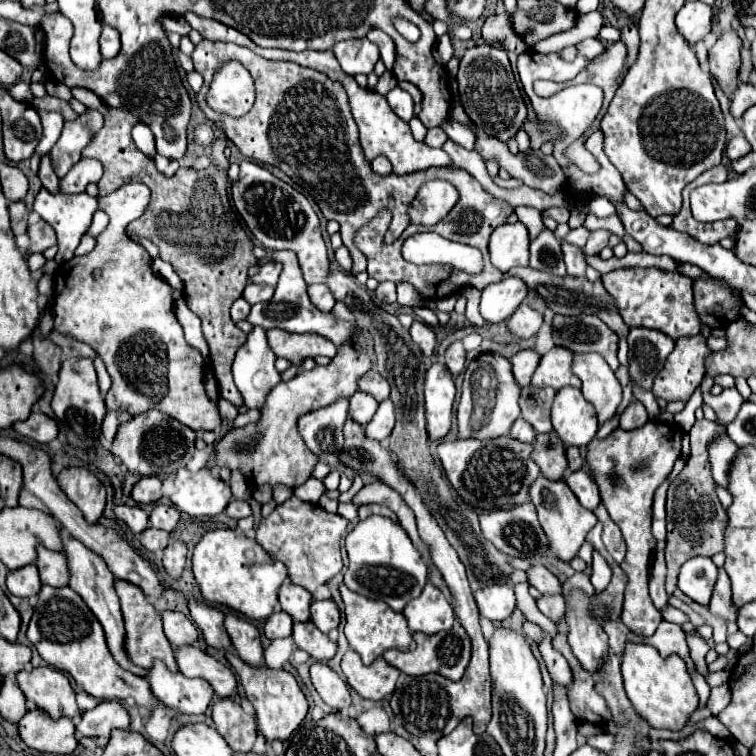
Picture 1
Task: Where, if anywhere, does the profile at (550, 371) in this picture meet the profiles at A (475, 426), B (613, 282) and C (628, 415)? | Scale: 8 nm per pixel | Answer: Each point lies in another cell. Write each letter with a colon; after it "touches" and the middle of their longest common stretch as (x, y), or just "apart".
A: touches (534, 370)
B: apart
C: apart

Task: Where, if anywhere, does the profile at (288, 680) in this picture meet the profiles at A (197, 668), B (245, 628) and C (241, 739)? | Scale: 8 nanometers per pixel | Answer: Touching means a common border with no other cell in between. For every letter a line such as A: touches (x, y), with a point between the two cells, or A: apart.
A: touches (235, 674)
B: touches (244, 660)
C: touches (256, 723)

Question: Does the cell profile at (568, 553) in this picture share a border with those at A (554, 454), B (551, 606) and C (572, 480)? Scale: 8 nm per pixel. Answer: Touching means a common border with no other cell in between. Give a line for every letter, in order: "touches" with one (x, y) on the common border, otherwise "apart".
A: touches (549, 478)
B: apart
C: touches (576, 496)

